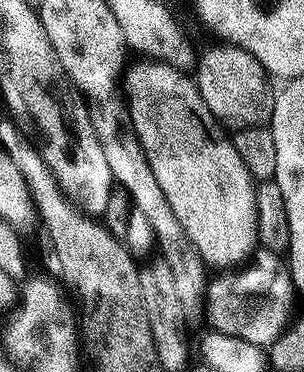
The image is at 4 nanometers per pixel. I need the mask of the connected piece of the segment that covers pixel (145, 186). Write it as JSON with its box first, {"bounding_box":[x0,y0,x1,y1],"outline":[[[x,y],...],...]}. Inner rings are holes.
{"bounding_box":[89,106,208,311],"outline":[[[94,106],[90,108],[89,112],[94,133],[97,135],[98,141],[101,143],[101,149],[109,162],[112,178],[120,188],[128,192],[132,206],[144,212],[149,223],[153,226],[158,254],[173,274],[173,287],[176,288],[177,299],[181,299],[181,307],[185,311],[191,311],[191,309],[202,310],[207,295],[208,266],[203,264],[199,253],[189,243],[184,228],[178,222],[177,215],[173,214],[169,201],[162,194],[161,187],[158,186],[157,179],[153,176],[153,169],[149,167],[148,160],[145,159],[144,153],[137,147],[131,146],[130,148],[121,141],[119,119],[113,112],[103,111],[97,107],[94,108]]]}

